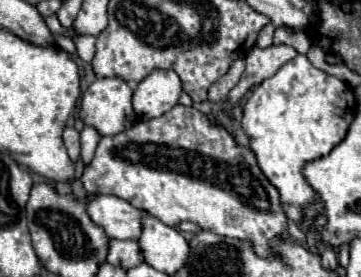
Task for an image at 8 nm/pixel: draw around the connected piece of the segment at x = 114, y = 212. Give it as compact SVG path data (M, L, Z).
M97 194L87 210L93 222L105 228L109 238L139 240L139 232L143 232L145 212L139 212L139 208L127 204L127 200L119 200L117 196Z

